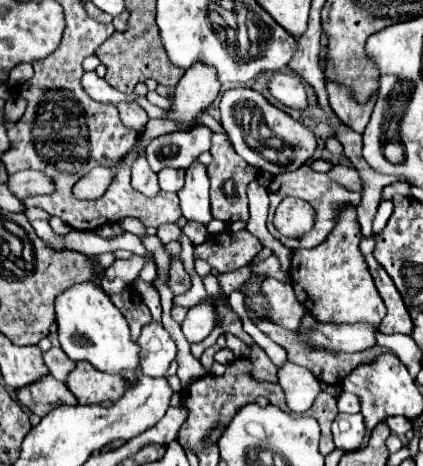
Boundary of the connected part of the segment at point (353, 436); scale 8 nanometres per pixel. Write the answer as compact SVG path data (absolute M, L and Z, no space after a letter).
M337 414L331 430L337 448L357 450L365 438L365 420L361 414Z

